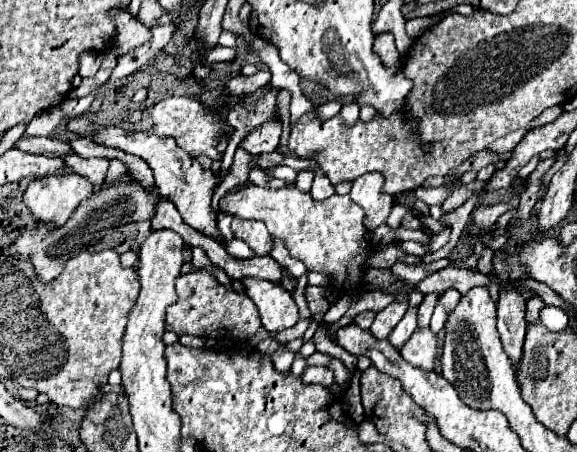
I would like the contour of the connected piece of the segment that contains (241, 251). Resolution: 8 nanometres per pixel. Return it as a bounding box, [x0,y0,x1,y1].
[226,238,256,260]

